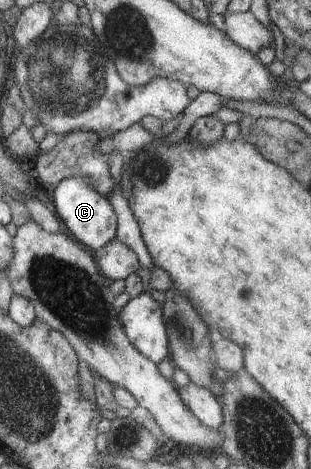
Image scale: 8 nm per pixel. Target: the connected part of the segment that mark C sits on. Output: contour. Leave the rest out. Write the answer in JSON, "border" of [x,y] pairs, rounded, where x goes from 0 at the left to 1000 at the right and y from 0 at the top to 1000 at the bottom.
{"border":[[[235,373],[190,386],[170,403],[167,433],[170,448],[209,480],[209,488],[293,539],[338,518],[373,512],[376,458],[363,441],[344,433],[344,424],[312,412],[305,394],[289,388],[280,373]]]}

